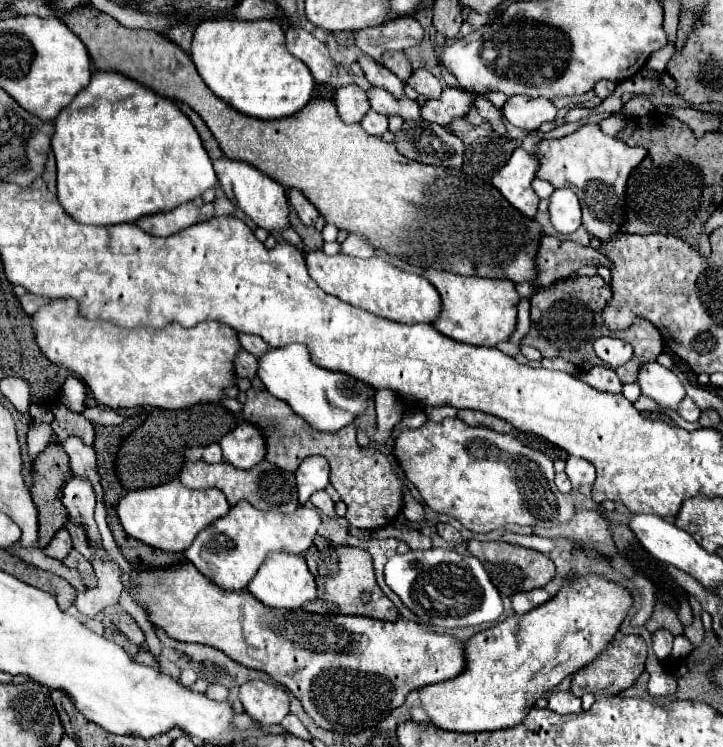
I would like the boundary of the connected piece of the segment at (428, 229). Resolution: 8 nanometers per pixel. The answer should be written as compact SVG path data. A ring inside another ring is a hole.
M76 7L72 9L70 13L62 13L62 11L56 11L56 15L80 37L80 41L86 45L88 53L90 53L90 59L92 63L96 65L98 71L110 71L110 73L120 73L120 75L126 75L134 81L138 81L140 85L156 91L158 95L166 97L166 99L172 99L172 101L180 101L180 103L186 103L190 105L202 119L204 123L208 125L208 129L212 131L214 139L218 141L220 149L224 151L226 157L230 159L238 159L238 161L246 161L250 165L254 165L256 169L260 169L262 173L266 173L268 177L272 177L274 181L278 181L280 185L284 187L296 187L300 191L304 191L304 195L308 197L308 201L324 215L326 223L334 223L338 229L346 229L348 233L360 233L362 237L366 237L368 241L372 241L372 245L376 249L384 249L386 253L390 255L398 255L400 259L404 261L410 261L412 259L412 265L422 265L422 267L434 267L434 269L444 269L444 271L452 271L452 273L458 273L458 275L476 275L476 277L488 277L488 279L508 279L512 283L524 283L524 281L536 281L536 253L538 253L538 247L540 247L540 239L542 239L542 227L536 219L528 219L524 217L520 211L516 211L502 195L500 191L492 185L492 183L486 183L478 177L470 177L466 175L464 171L460 169L448 169L448 167L432 167L432 165L424 165L424 163L416 163L416 161L410 161L406 159L404 155L398 153L396 145L394 143L386 143L382 141L380 137L372 137L368 133L364 133L364 129L358 125L358 123L344 123L336 111L336 105L328 99L312 99L304 109L300 109L300 113L296 113L296 117L288 117L288 121L252 121L252 117L240 117L240 113L234 113L234 109L228 109L224 105L224 101L220 101L214 93L210 93L210 89L204 85L204 81L200 81L200 75L196 73L196 67L192 65L192 61L188 61L188 53L184 53L178 45L172 45L172 41L168 41L164 35L160 35L158 31L134 31L134 29L128 29L124 25L120 25L114 17L106 15L106 13L100 13L98 9L92 9L92 7ZM440 247L444 249L444 257L440 259L438 253L440 253Z

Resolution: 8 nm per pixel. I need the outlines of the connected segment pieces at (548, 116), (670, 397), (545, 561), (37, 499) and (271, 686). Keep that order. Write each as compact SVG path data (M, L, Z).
M514 95L506 101L502 113L514 127L536 131L542 123L556 121L558 109L550 99L530 99L526 95Z
M660 363L642 365L638 373L638 385L642 389L642 395L650 397L658 403L658 407L672 413L678 411L680 401L686 397L686 391L674 371L668 371Z
M470 541L468 551L484 565L484 569L490 573L490 579L494 587L500 591L502 597L512 597L520 591L530 591L536 587L544 587L554 577L554 563L548 555L538 553L534 549L526 549L520 545L510 545L504 541Z
M52 443L48 445L40 455L38 459L34 461L34 487L32 487L32 499L38 507L38 525L40 525L40 539L38 539L38 545L44 549L52 537L62 529L66 527L68 523L68 513L66 513L66 507L62 505L60 501L60 491L62 487L66 485L66 481L72 479L72 469L70 469L70 461L68 461L68 455L64 453L64 449L58 445L58 443Z
M248 681L240 687L240 701L244 711L262 725L276 725L290 713L288 693L278 683Z

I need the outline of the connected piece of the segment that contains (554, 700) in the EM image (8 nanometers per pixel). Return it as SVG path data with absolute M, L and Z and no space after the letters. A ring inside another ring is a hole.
M570 691L566 693L554 693L548 699L548 709L560 715L570 715L570 713L582 713L582 703L578 697L574 697Z

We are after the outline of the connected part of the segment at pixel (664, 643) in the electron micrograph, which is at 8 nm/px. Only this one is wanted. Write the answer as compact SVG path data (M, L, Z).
M664 629L656 631L656 635L652 635L652 649L654 649L654 653L656 653L656 657L660 661L664 661L664 659L670 657L670 653L672 653L672 641L674 641L672 633L668 633Z

